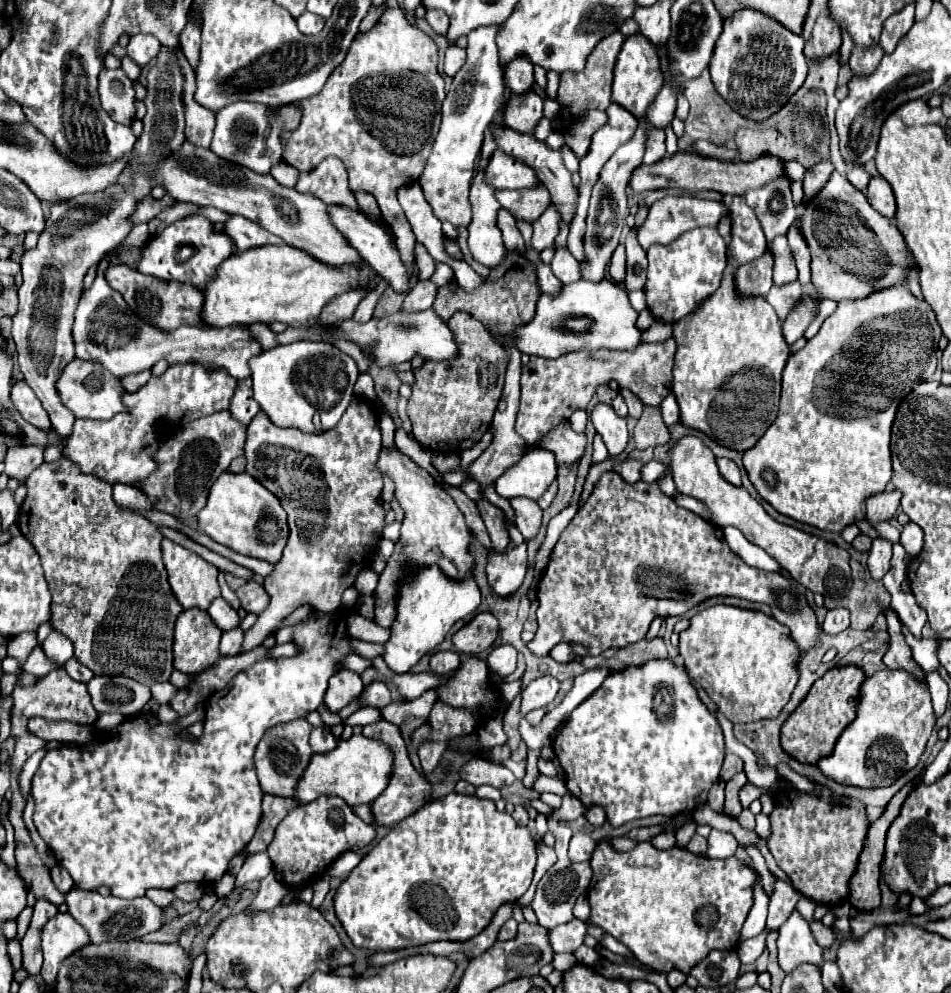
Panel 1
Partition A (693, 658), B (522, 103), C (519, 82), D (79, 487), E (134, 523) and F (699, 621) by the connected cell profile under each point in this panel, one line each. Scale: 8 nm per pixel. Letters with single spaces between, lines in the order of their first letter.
A F
B
C
D E

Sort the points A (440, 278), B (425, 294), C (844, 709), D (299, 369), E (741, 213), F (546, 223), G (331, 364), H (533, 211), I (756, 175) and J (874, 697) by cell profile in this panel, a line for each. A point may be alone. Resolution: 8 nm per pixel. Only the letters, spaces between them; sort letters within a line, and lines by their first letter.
A
B
C
D G
E
F
H
I
J

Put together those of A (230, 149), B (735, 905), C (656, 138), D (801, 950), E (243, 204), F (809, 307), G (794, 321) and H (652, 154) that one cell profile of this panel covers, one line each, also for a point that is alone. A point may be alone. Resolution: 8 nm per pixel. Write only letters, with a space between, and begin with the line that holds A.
A
B
C H
D
E
F G

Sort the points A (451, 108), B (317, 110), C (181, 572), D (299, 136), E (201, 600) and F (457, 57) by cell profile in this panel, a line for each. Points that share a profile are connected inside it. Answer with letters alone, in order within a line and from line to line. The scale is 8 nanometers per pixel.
A
B D
C E
F

